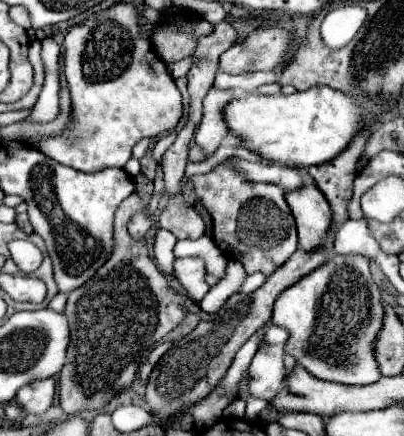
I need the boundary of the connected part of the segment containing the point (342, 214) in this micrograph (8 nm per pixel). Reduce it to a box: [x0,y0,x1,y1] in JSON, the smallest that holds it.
[309,130,371,242]

